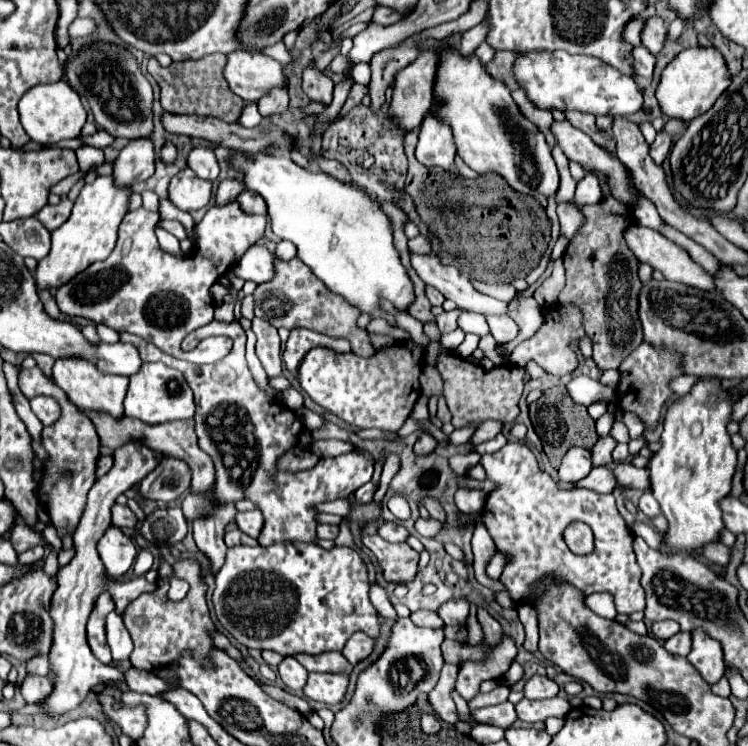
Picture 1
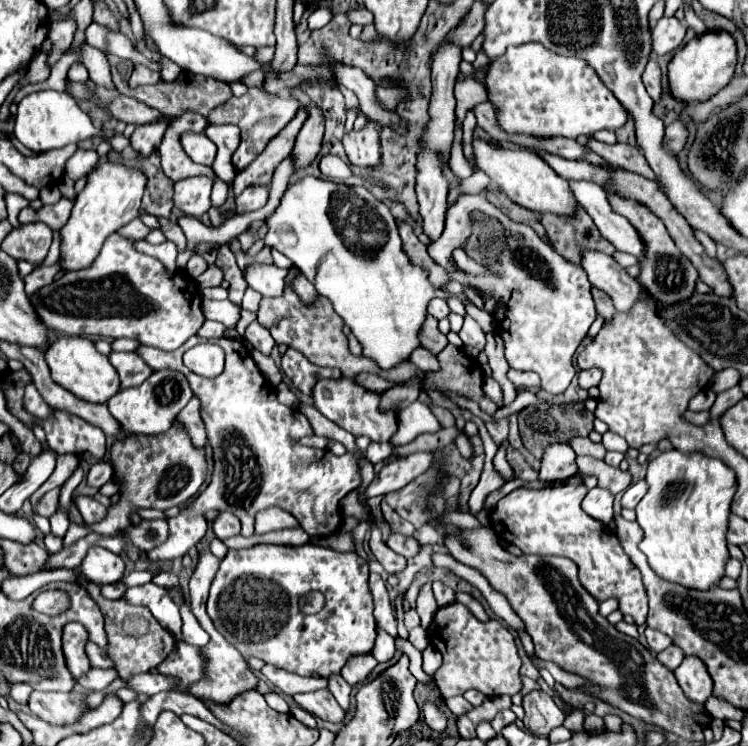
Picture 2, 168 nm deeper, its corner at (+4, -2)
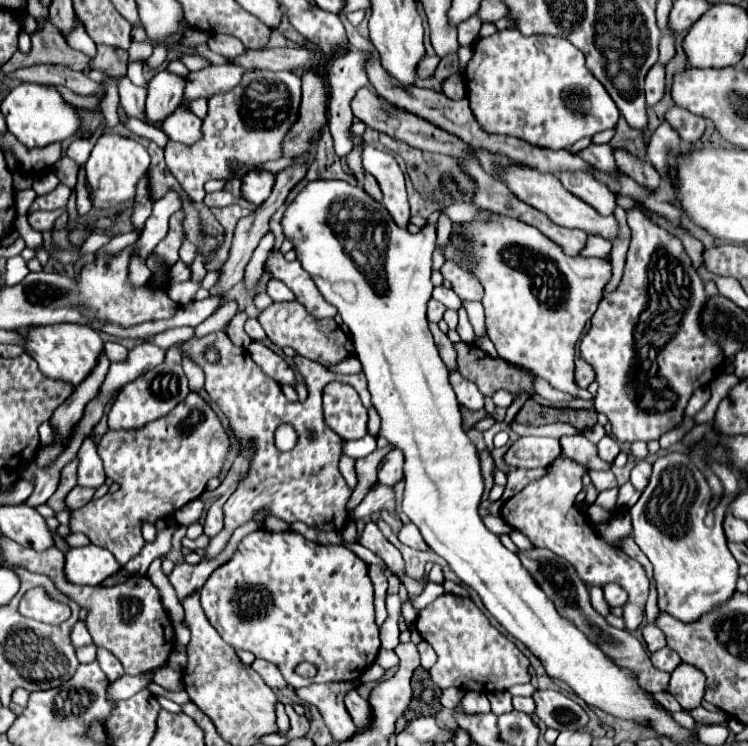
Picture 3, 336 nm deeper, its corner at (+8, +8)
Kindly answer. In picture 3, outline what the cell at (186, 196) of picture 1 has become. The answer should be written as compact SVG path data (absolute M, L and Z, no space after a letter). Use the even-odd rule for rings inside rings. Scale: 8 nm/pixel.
M255 70L243 76L243 82L231 92L209 98L209 112L203 120L203 138L195 146L167 142L165 162L169 172L177 178L185 194L201 204L205 198L205 182L211 178L231 178L229 160L245 164L241 176L253 166L281 156L281 140L297 118L301 100L301 78L295 72Z

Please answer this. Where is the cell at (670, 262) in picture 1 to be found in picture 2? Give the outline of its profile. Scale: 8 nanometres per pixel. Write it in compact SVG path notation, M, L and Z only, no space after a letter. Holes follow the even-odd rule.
M583 180L569 182L569 186L571 186L577 202L593 218L601 236L605 240L609 240L619 252L627 252L627 254L633 254L633 256L641 258L643 242L641 242L639 234L635 232L635 228L629 224L627 218L619 216L611 208L605 190L599 188L597 184L583 182Z

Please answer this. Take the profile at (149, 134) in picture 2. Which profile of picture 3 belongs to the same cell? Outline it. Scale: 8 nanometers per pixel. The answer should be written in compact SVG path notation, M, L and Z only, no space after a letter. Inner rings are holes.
M161 68L149 80L149 94L145 102L145 122L149 126L163 124L163 120L179 108L183 90L185 90L185 80Z

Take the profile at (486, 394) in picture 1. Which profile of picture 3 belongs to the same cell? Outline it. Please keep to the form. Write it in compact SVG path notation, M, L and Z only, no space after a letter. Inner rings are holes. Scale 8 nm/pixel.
M457 342L455 350L459 374L477 384L483 396L493 396L499 388L505 388L514 397L521 392L526 392L530 396L536 394L531 374L527 374L526 369L519 370L512 363L491 358L473 344Z

